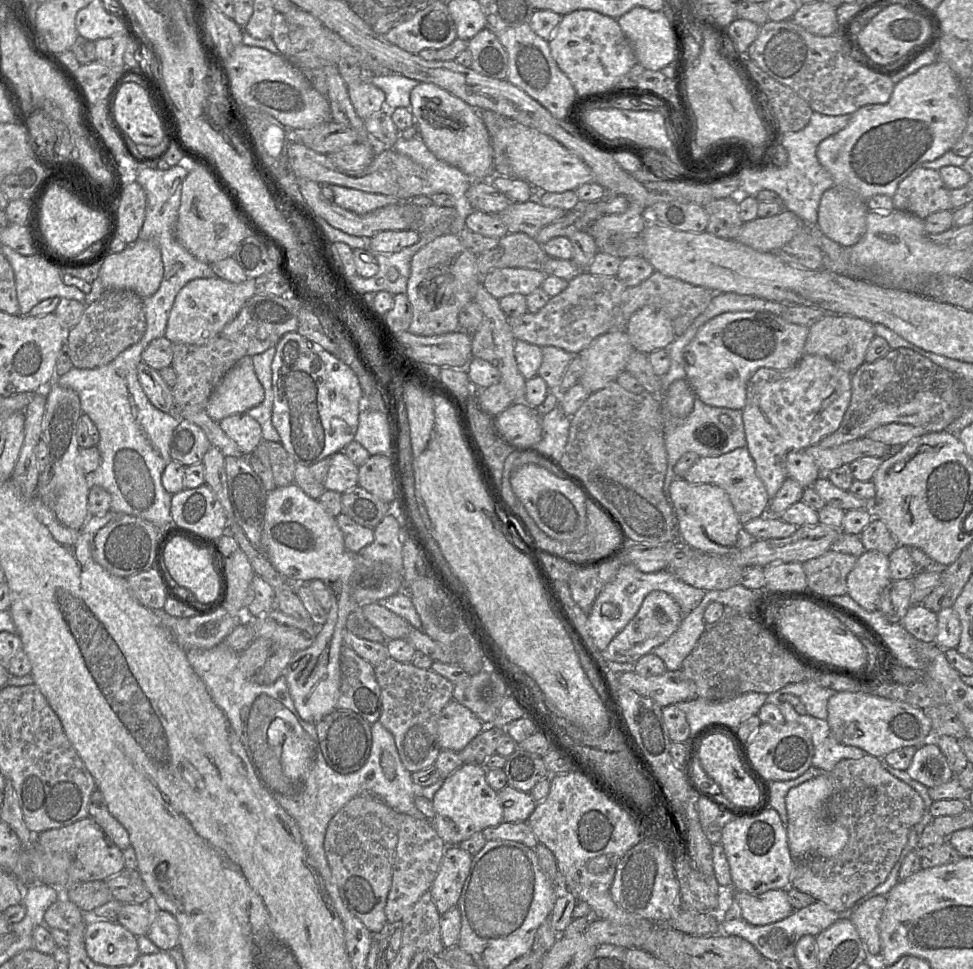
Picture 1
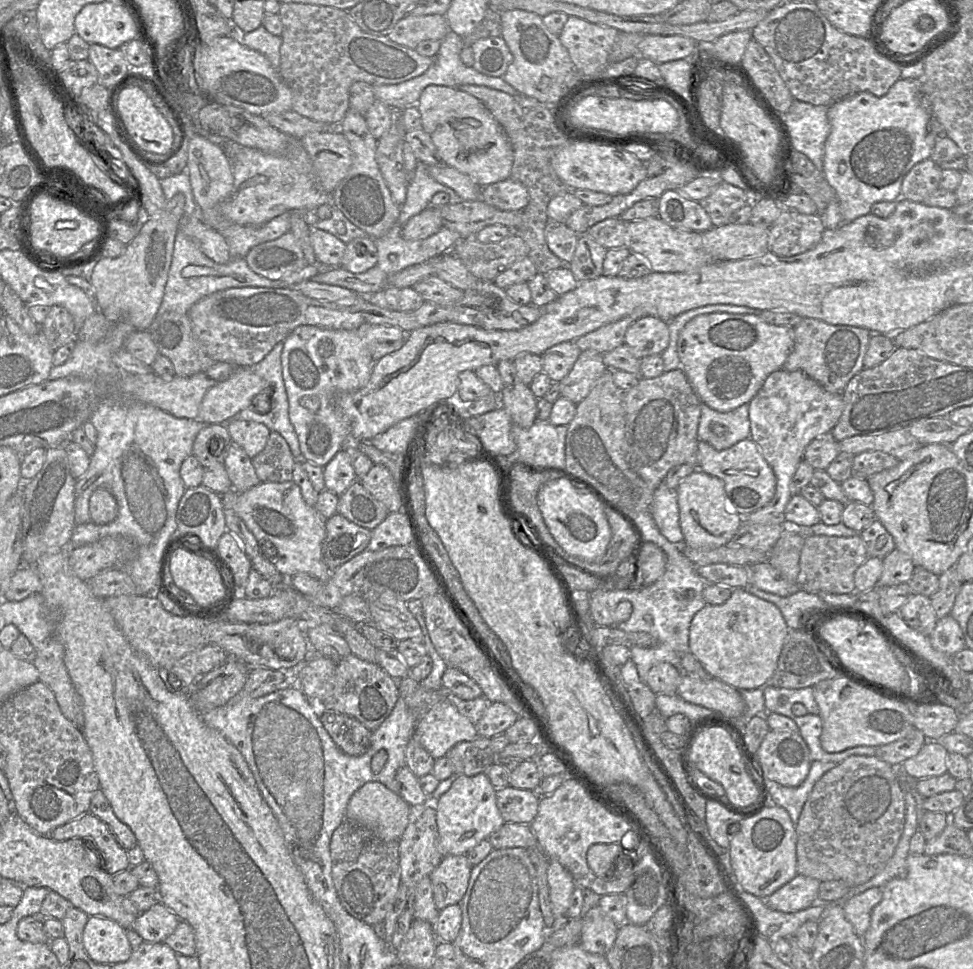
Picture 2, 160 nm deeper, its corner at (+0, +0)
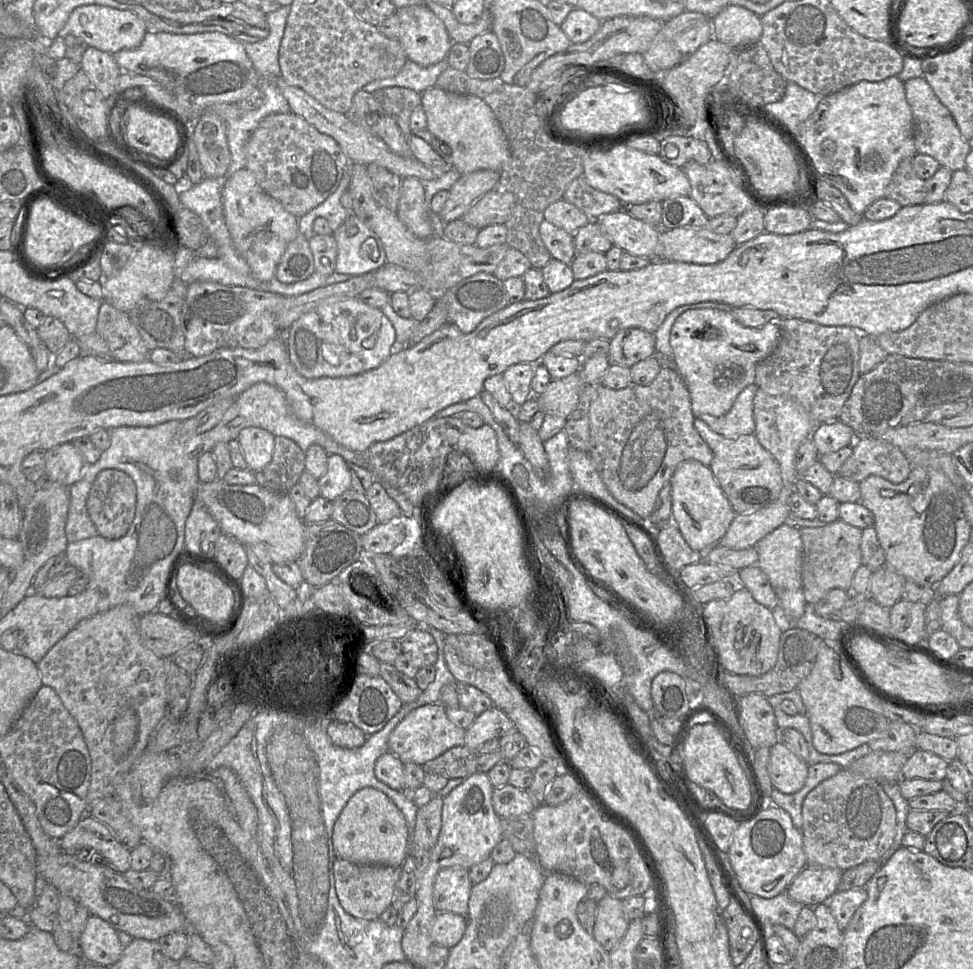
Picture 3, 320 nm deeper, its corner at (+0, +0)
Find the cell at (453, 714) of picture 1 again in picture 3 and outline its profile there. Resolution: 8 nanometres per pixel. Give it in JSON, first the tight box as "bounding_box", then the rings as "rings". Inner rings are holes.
{"bounding_box":[388,703,465,765],"rings":[[[441,703],[426,704],[408,713],[393,729],[388,738],[389,752],[404,763],[423,765],[448,749],[464,745],[465,731],[453,724],[446,715],[446,707]]]}

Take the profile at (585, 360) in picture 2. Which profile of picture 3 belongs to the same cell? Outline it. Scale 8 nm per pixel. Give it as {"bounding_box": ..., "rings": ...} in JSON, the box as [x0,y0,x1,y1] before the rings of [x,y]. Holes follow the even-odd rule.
{"bounding_box":[537,373,579,418],"rings":[[[573,373],[559,380],[551,380],[545,391],[537,396],[540,410],[568,418],[577,406],[579,391],[578,373]]]}

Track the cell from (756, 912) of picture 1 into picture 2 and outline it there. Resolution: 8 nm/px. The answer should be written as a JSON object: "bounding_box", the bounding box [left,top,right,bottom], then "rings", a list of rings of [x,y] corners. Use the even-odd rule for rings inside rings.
{"bounding_box":[765,874,820,913],"rings":[[[797,874],[769,896],[765,903],[769,908],[784,913],[807,909],[818,902],[820,884],[817,879]]]}

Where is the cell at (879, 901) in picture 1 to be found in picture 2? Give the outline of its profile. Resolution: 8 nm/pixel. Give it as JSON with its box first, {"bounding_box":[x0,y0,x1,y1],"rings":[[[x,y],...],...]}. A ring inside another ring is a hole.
{"bounding_box":[843,887,882,938],"rings":[[[874,887],[852,897],[843,905],[845,917],[861,938],[870,926],[871,912],[882,900],[882,887]]]}

